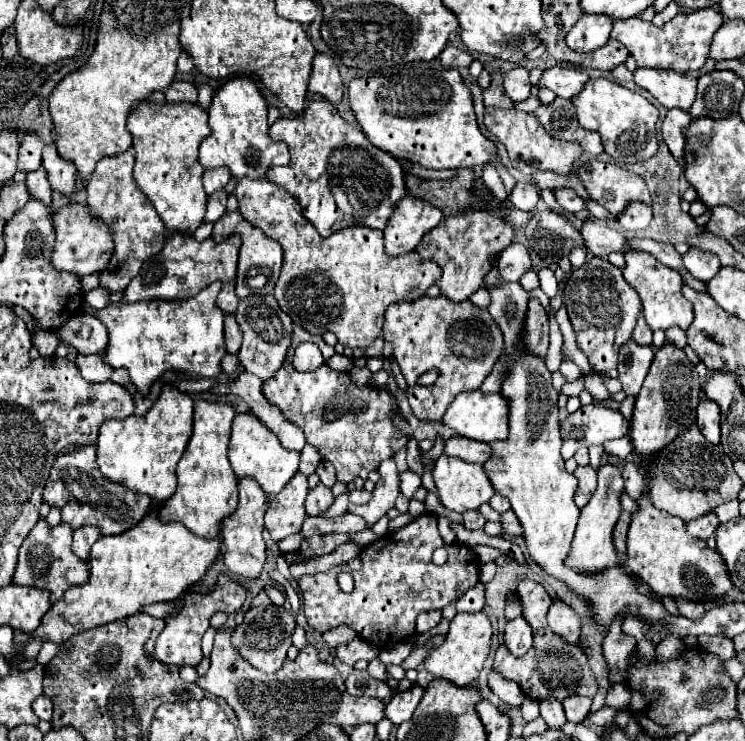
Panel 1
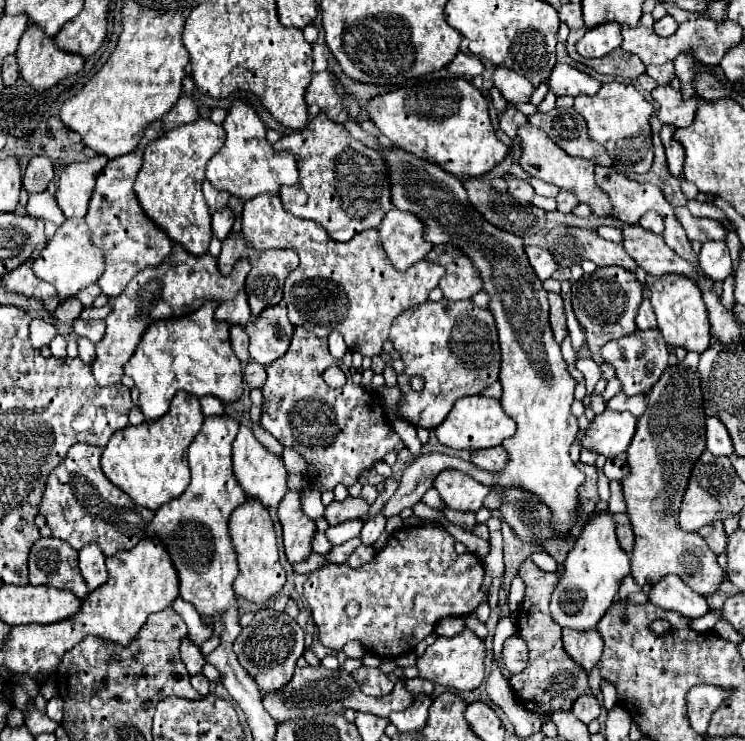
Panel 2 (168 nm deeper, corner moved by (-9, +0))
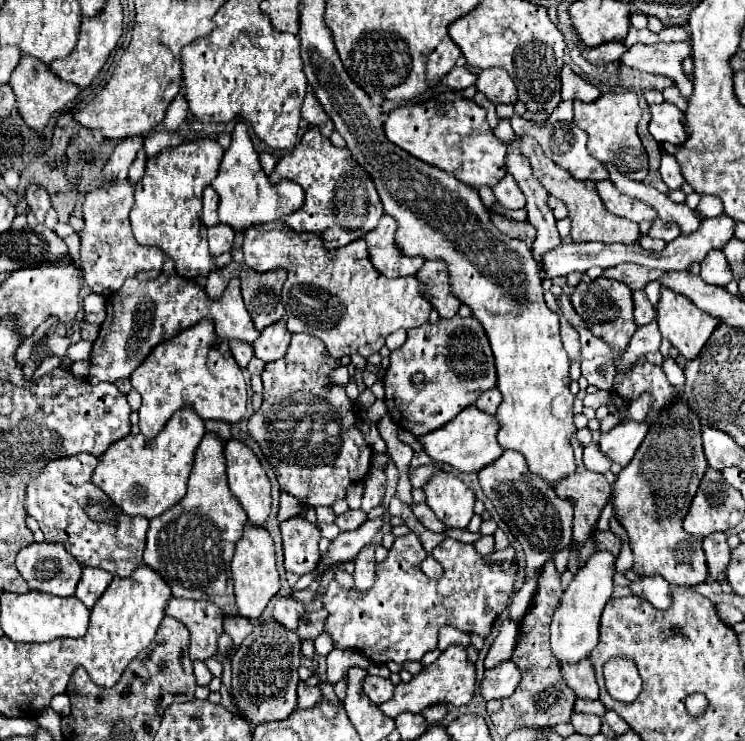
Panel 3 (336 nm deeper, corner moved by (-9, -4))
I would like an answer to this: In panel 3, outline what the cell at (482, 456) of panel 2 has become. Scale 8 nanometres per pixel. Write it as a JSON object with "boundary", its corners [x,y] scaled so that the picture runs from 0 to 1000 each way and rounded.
{"boundary":[[[678,607],[662,626],[646,632],[643,653],[707,750],[705,785],[718,777],[726,761],[732,761],[745,742],[756,742],[766,734],[769,686],[764,675],[750,672],[723,642],[715,642],[697,610]]]}

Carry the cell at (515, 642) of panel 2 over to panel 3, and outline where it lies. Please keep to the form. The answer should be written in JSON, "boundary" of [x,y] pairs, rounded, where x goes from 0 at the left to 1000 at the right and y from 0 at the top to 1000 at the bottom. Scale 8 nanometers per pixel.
{"boundary":[[[678,891],[667,896],[662,904],[651,904],[648,920],[646,920],[646,937],[656,945],[670,945],[678,939],[686,939],[699,920],[699,907],[689,891]]]}

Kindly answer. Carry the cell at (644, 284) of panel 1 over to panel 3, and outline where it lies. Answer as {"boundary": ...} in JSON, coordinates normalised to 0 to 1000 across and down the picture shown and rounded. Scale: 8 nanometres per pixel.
{"boundary":[[[887,386],[887,402],[882,408],[882,437],[890,456],[895,456],[922,486],[930,486],[952,459],[957,445],[962,443],[965,432],[941,421],[928,405],[919,405],[919,399]]]}

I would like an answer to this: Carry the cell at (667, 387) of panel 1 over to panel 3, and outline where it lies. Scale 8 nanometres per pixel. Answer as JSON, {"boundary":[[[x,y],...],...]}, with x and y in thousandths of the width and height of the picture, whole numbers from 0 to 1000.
{"boundary":[[[909,532],[909,540],[903,545],[893,548],[887,556],[879,556],[879,567],[871,570],[879,572],[871,578],[866,594],[855,605],[850,621],[831,637],[823,659],[823,683],[826,683],[826,696],[836,707],[844,723],[844,734],[852,750],[850,772],[855,777],[877,777],[887,775],[895,780],[901,788],[909,791],[936,791],[949,785],[952,769],[949,769],[949,756],[946,745],[941,740],[941,729],[922,721],[914,713],[914,704],[925,688],[925,680],[938,659],[941,642],[949,632],[949,621],[944,613],[944,599],[941,599],[941,567],[938,561],[925,551],[925,545],[917,540],[914,532]]]}

